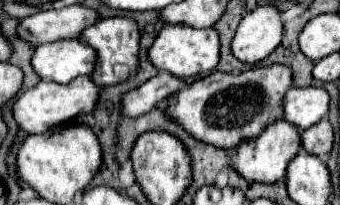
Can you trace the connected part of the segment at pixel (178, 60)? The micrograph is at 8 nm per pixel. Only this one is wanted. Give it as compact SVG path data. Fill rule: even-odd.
M164 26L158 32L152 46L148 48L148 58L160 72L168 72L176 78L198 78L216 68L220 58L218 48L220 42L218 42L218 32L214 28L194 30L190 26Z

